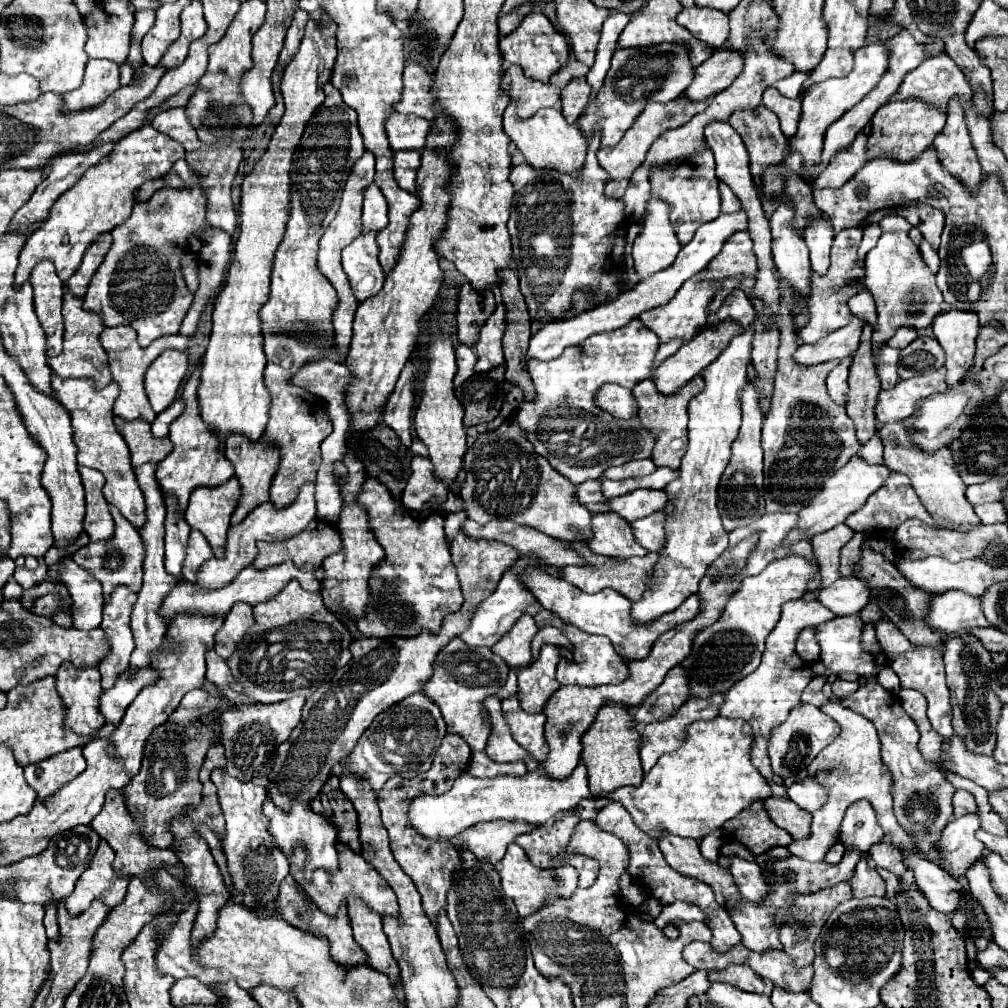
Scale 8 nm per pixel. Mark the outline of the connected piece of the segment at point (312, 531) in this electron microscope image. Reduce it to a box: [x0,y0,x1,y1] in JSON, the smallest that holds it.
[256,520,342,572]

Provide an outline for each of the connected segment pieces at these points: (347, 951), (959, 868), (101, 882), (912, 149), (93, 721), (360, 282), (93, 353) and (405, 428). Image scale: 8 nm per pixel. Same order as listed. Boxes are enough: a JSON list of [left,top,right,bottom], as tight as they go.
[[274,874,367,970],[938,814,984,876],[64,840,130,916],[868,100,946,160],[56,662,104,734],[342,232,384,302],[50,286,112,388],[384,362,416,448]]

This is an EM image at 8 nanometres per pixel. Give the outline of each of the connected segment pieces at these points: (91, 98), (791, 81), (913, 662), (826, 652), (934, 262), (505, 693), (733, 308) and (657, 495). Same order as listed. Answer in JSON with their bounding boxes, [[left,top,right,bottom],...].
[[62,60,120,110],[774,70,810,99],[876,618,954,738],[814,616,874,682],[920,242,940,274],[500,668,518,700],[706,290,756,328],[608,490,666,522]]

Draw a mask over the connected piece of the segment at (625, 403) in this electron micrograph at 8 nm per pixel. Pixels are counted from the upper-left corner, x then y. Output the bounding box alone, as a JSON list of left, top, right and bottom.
[596,384,638,420]

